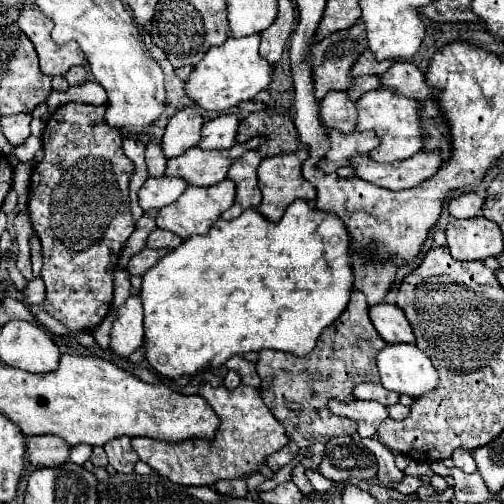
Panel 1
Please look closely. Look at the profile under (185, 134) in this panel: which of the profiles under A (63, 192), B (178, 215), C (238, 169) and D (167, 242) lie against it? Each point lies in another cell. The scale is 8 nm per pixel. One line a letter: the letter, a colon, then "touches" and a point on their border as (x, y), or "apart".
A: apart
B: apart
C: apart
D: apart

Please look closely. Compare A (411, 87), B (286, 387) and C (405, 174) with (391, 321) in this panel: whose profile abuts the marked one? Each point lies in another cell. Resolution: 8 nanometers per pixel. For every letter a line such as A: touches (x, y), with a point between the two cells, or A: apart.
A: apart
B: touches (375, 327)
C: apart

